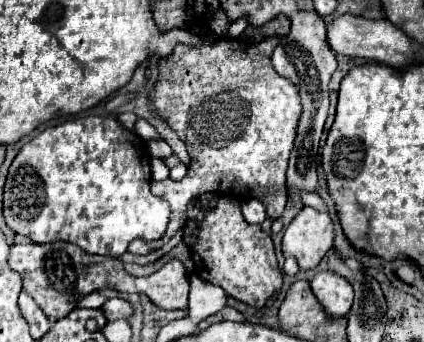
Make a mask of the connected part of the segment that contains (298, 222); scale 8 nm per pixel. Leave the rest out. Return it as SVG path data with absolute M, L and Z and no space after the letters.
M303 207L283 235L283 255L295 257L301 271L315 269L331 247L333 221L313 207Z

